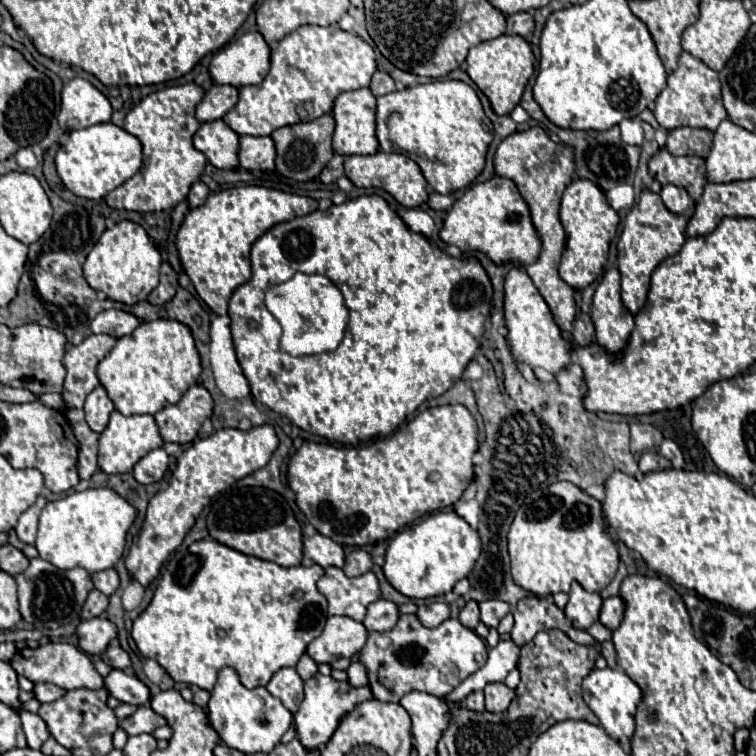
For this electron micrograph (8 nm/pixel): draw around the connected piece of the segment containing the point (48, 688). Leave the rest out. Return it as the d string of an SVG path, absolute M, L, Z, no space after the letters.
M35 684L33 694L35 694L35 698L39 702L55 702L61 696L65 696L65 690L63 688L57 688L55 684Z

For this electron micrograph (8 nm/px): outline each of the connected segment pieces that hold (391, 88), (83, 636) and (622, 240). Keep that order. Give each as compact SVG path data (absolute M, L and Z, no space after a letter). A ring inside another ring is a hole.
M375 72L369 88L371 88L373 96L383 96L383 94L395 92L395 82L387 72Z
M105 616L103 618L91 618L91 620L81 620L77 626L77 640L79 648L87 654L103 654L107 644L117 638L117 628L113 622L109 622Z
M647 188L641 192L637 206L633 206L633 210L627 214L623 222L623 232L617 242L617 250L619 250L617 266L621 272L621 298L631 314L637 314L643 308L647 300L647 292L649 292L649 278L651 278L651 272L657 268L657 264L665 260L667 256L677 254L679 248L683 246L687 238L685 228L687 228L685 216L669 212L659 194Z

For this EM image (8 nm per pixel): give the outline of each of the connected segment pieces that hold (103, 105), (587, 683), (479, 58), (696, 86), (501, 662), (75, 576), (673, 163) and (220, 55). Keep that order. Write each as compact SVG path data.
M83 78L69 80L61 90L59 126L63 130L83 129L109 122L111 112L109 100Z
M605 668L605 670L593 670L585 680L583 680L583 698L587 706L593 710L593 714L599 718L601 726L607 730L607 734L615 740L631 738L635 730L635 708L641 700L641 690L639 686L619 668Z
M499 36L495 40L481 42L479 46L471 48L467 54L467 74L477 84L477 88L489 98L491 108L495 114L505 116L511 114L511 110L519 104L523 90L533 74L533 52L525 38L521 36Z
M683 52L679 58L679 68L667 78L665 88L659 92L655 100L653 114L659 126L665 130L689 126L689 128L707 128L715 132L717 126L723 120L727 120L727 112L721 102L721 86L717 72L705 66L699 58L691 56L689 52Z
M509 640L509 642L499 642L495 648L489 650L487 664L479 668L473 676L469 676L463 684L459 684L451 694L445 696L445 700L465 700L473 690L483 690L491 682L503 682L507 674L517 666L519 660L519 646Z
M31 558L29 568L25 568L21 576L15 576L15 582L19 596L19 612L23 620L37 630L55 630L63 624L77 620L87 594L93 590L91 576L83 568L59 570L41 558Z
M659 150L649 160L649 174L665 184L677 184L689 190L697 200L705 186L705 160L701 156L671 156L667 150Z
M249 32L215 52L209 74L215 84L255 86L269 72L269 46L259 32Z

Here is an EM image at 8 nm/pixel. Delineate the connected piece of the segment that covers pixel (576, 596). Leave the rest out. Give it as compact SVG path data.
M573 582L569 590L569 602L565 606L565 616L577 630L587 630L593 622L597 622L601 610L601 596L595 592L587 592L581 584Z

